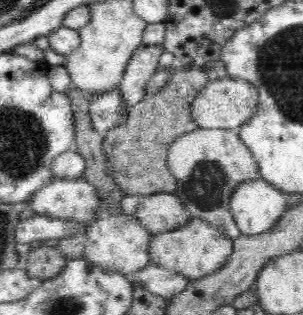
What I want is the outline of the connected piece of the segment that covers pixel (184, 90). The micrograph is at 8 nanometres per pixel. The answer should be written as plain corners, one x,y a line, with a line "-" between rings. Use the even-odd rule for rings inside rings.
192,65
174,69
174,74
158,92
147,94
129,109
127,119
121,125
108,132
103,147
115,184
123,195
175,194
177,181
168,168
168,152
178,136
199,128
194,124
191,104
208,82
203,67

